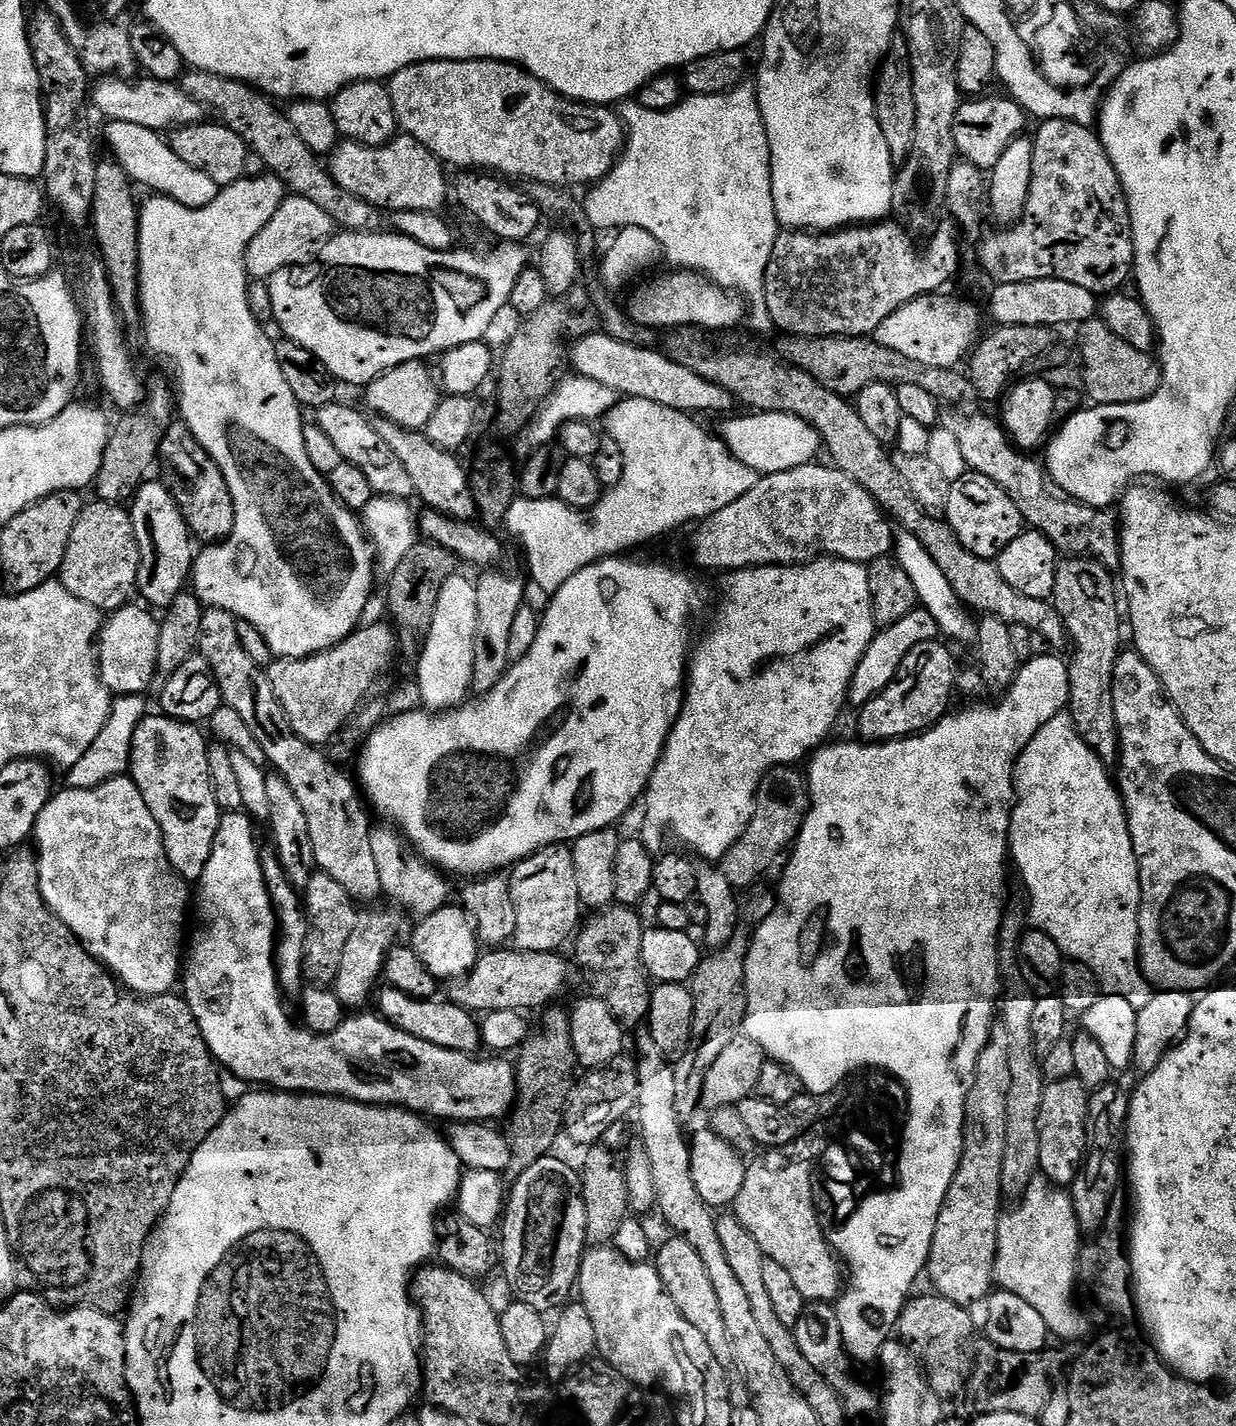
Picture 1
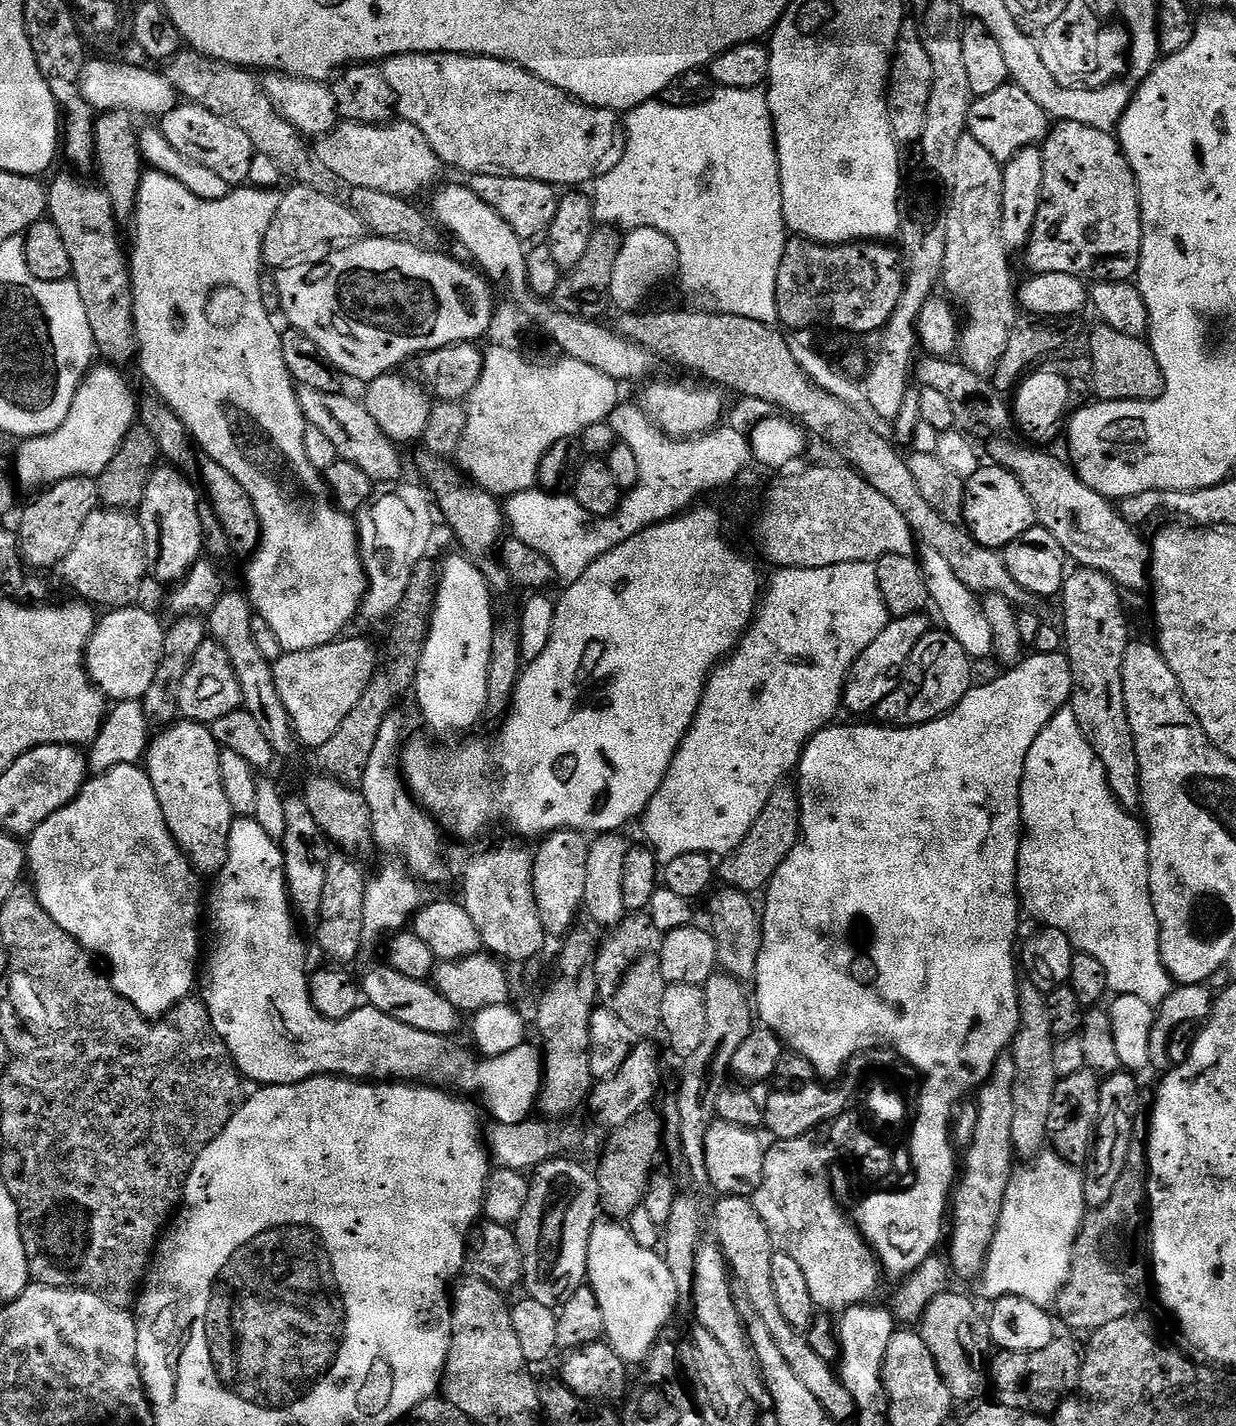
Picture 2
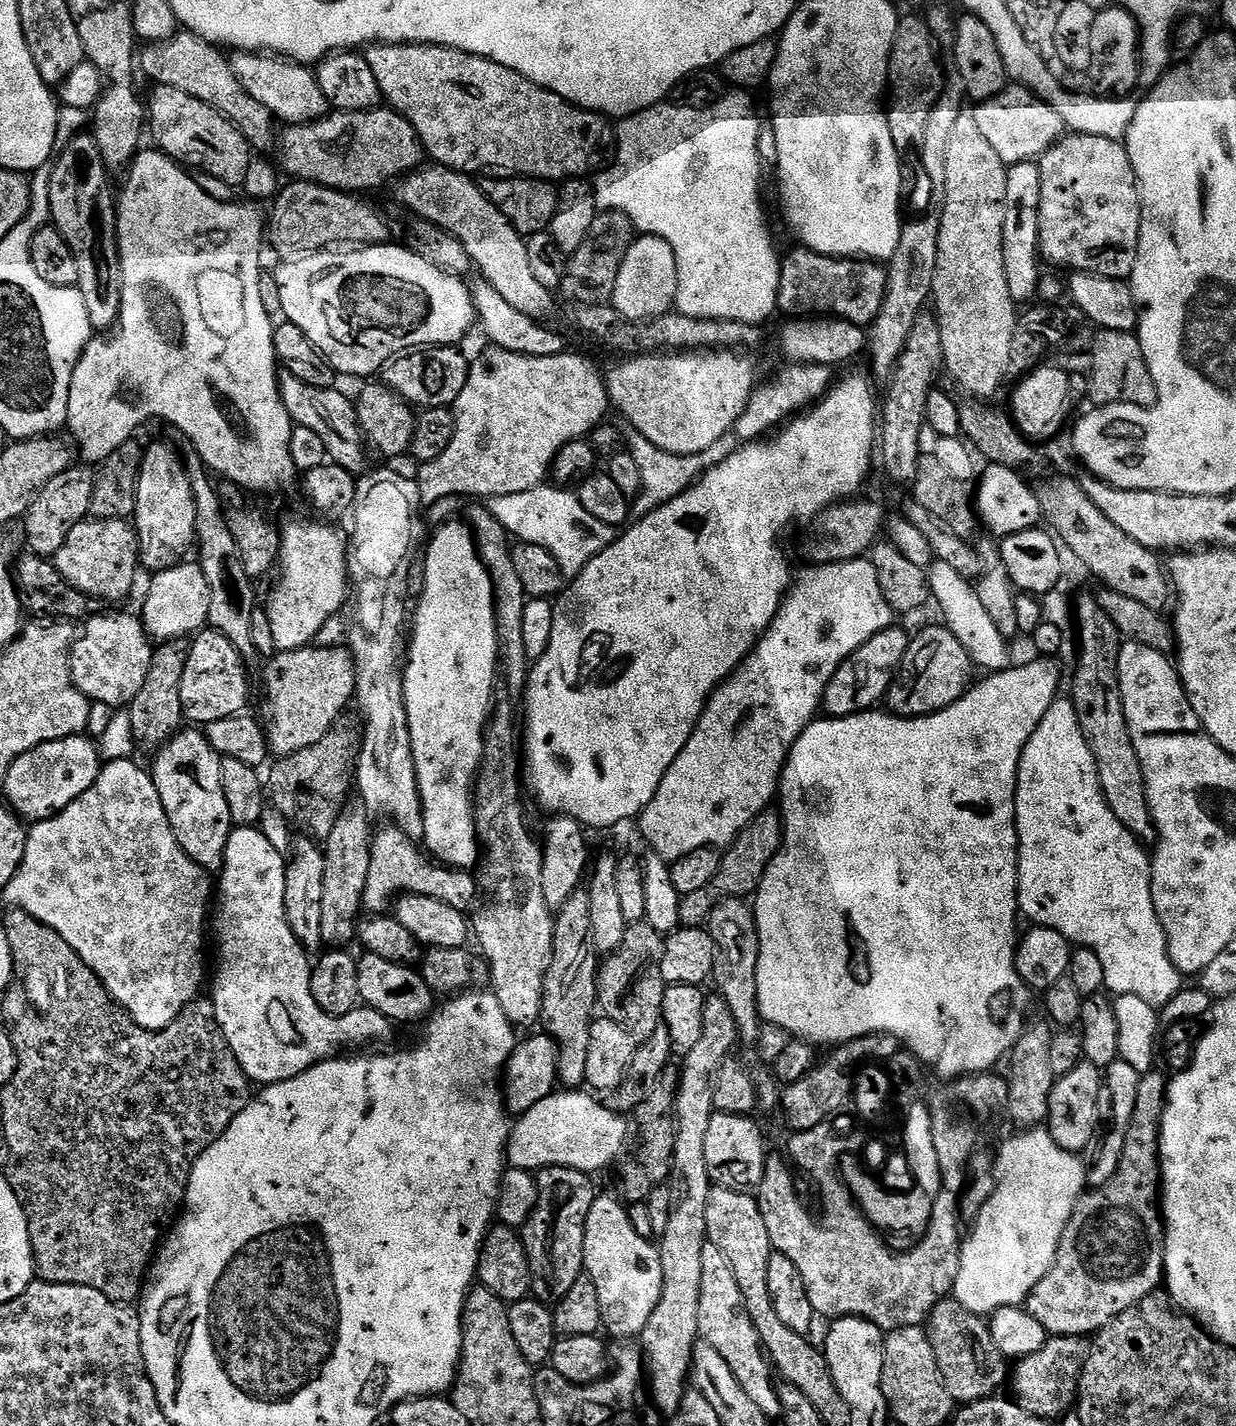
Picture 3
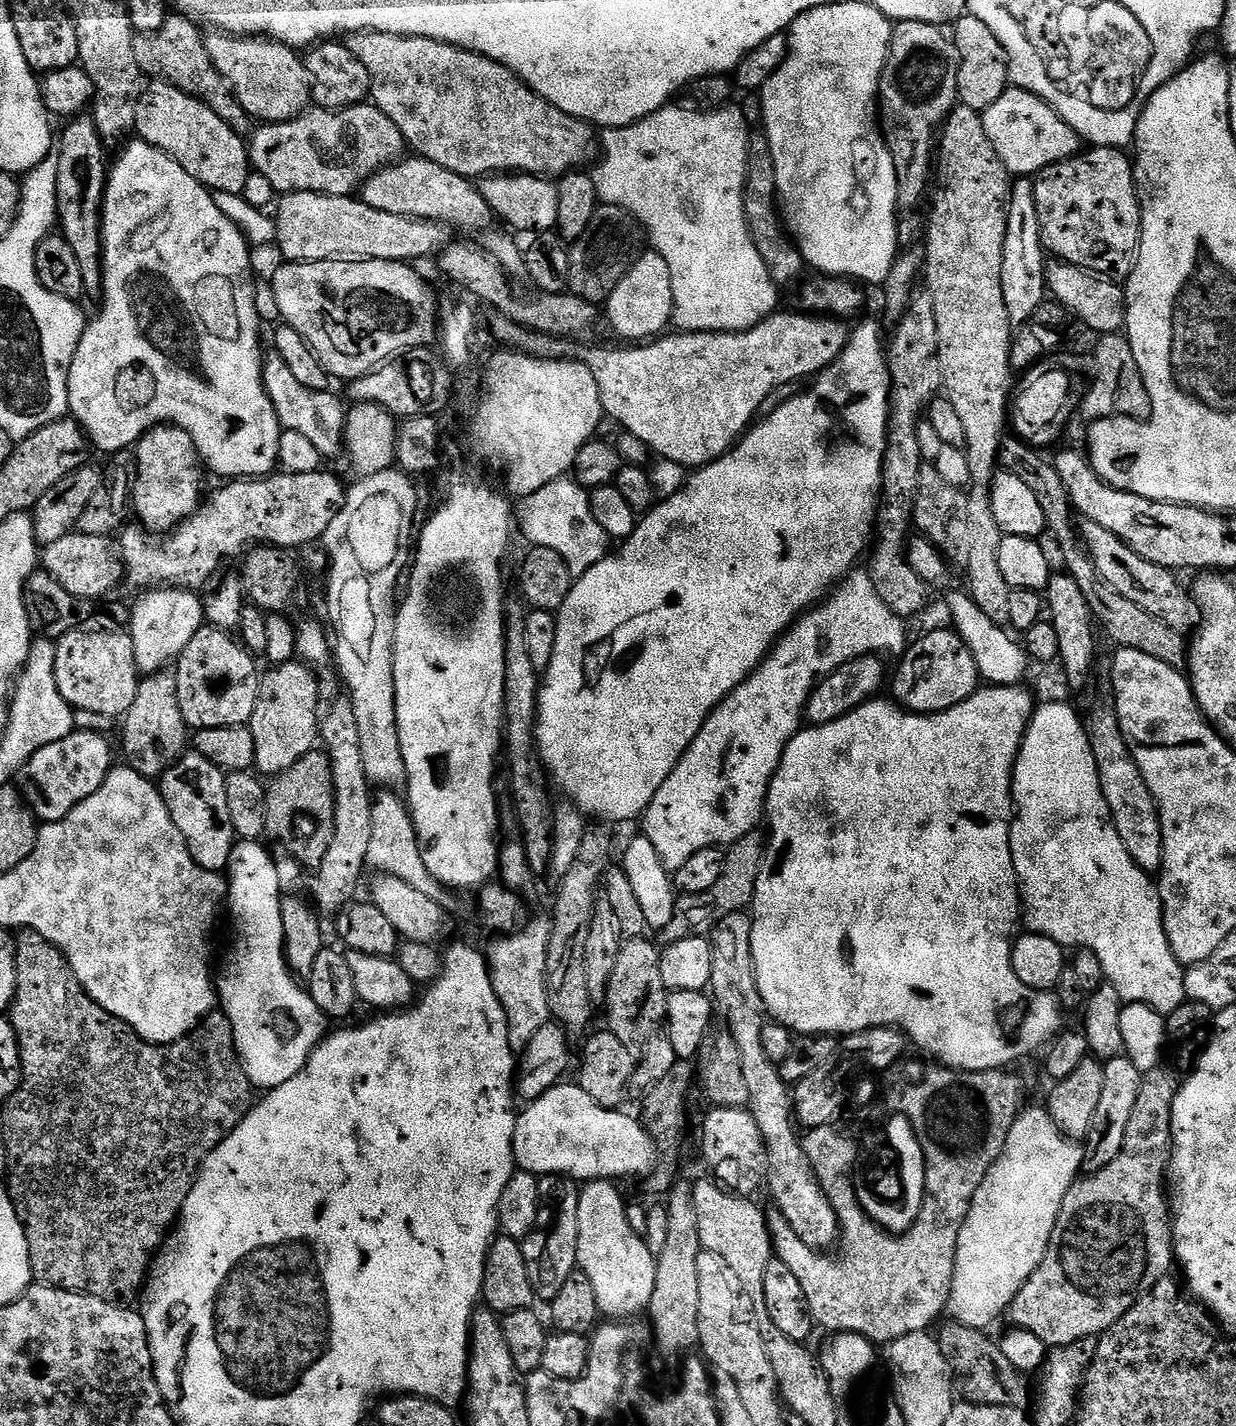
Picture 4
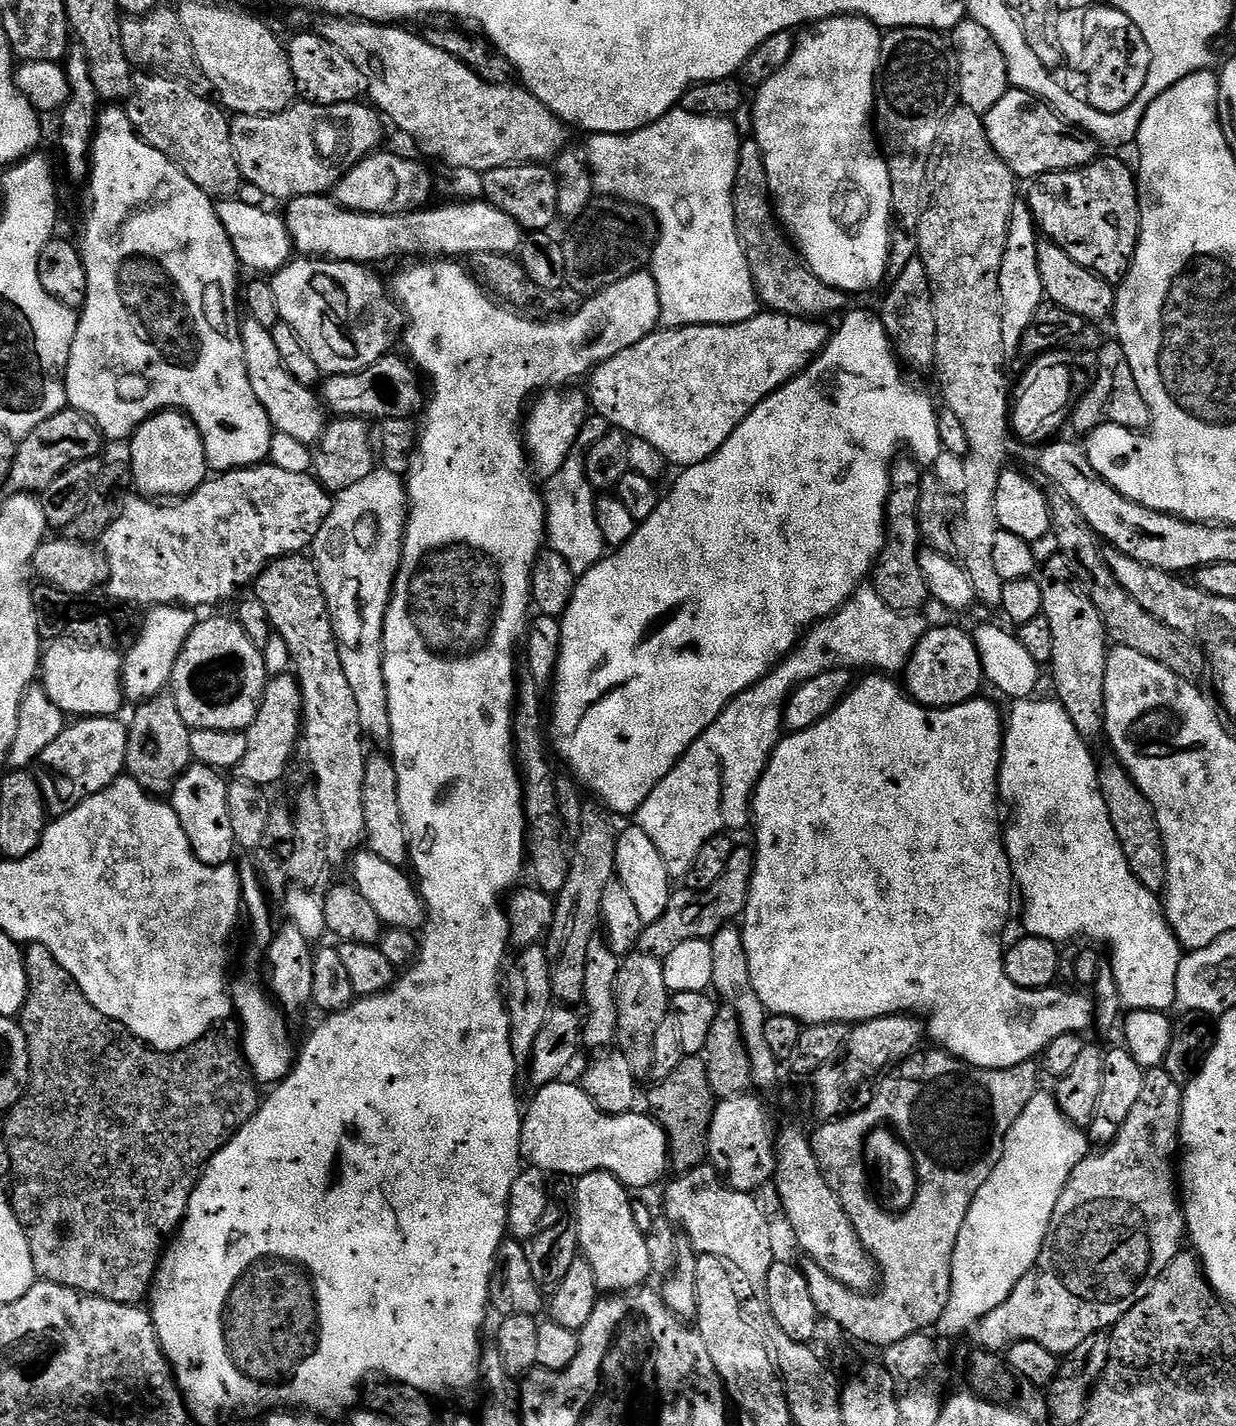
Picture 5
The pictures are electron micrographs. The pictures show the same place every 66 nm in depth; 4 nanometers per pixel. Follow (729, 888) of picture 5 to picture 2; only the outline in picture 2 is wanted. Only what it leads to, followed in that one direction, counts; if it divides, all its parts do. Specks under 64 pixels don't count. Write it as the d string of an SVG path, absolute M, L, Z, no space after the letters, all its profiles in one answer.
M782 782L770 794L770 802L762 806L762 814L750 826L750 834L742 838L742 842L733 852L729 852L718 864L718 876L725 885L736 888L740 892L756 894L756 891L767 889L772 875L778 866L790 854L790 850L800 839L800 797L797 789Z

